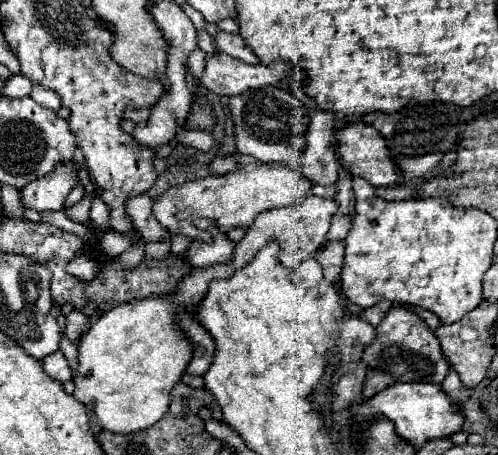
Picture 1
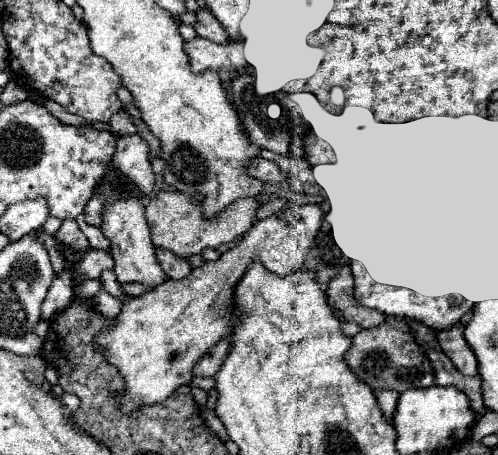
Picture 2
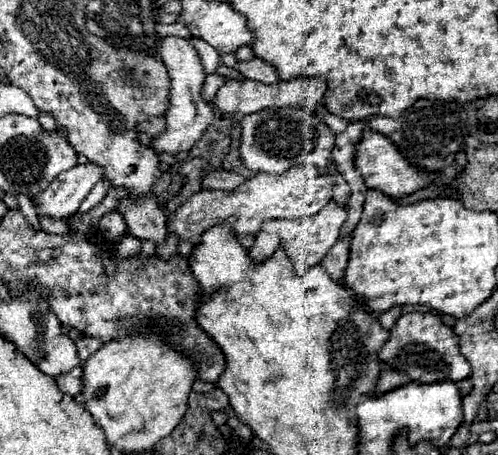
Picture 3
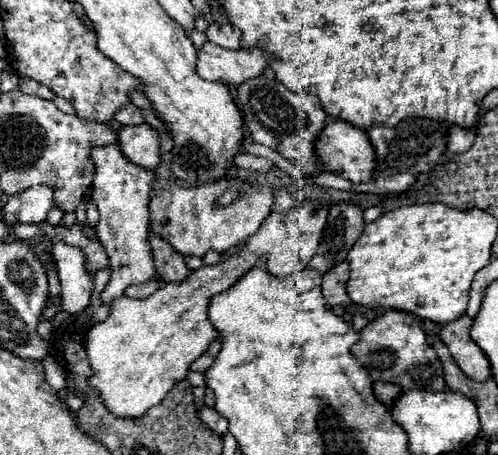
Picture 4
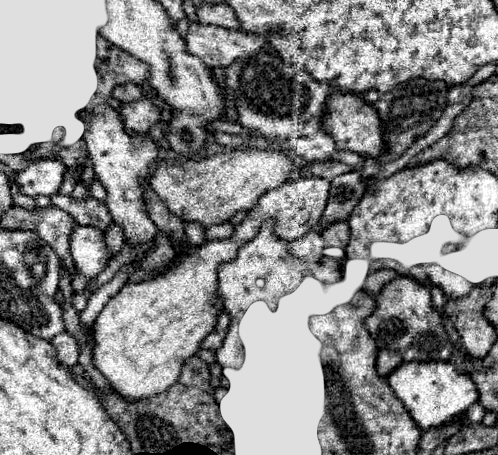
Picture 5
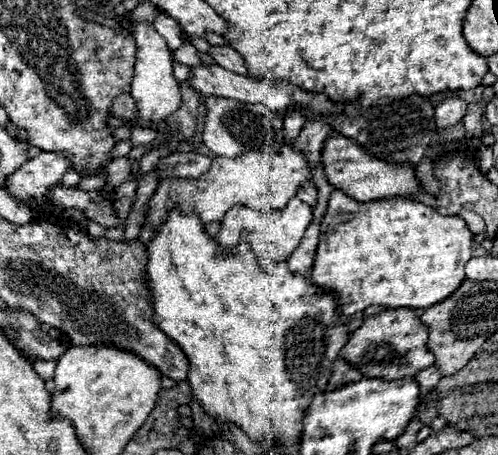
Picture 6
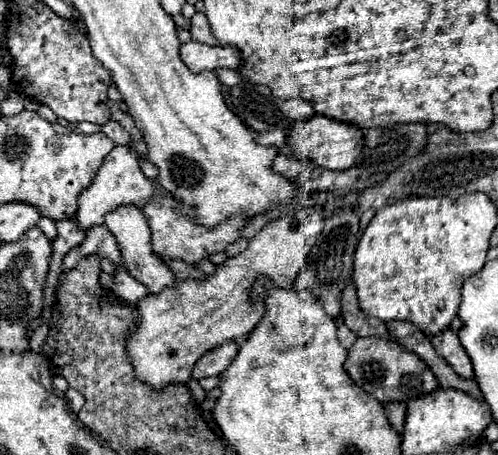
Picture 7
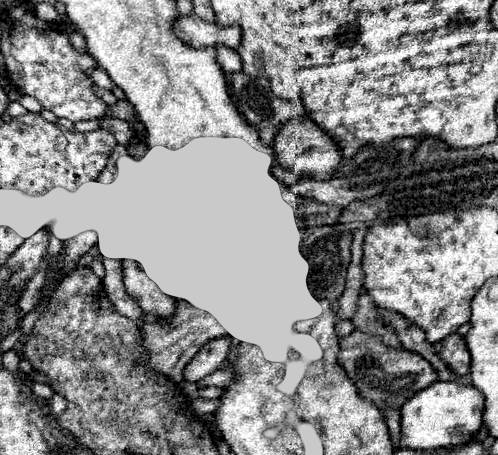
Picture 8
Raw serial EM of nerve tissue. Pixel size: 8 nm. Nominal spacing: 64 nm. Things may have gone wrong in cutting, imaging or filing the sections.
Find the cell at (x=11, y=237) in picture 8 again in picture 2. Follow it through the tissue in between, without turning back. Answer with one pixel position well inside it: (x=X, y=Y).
(x=20, y=219)

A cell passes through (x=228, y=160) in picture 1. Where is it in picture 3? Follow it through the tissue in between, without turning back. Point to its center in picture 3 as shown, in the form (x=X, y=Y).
(x=219, y=181)

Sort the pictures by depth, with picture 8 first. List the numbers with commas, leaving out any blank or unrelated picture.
8, 7, 2, 4, 5, 1, 3, 6

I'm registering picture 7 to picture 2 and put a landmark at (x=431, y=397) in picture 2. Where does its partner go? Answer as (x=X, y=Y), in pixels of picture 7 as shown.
(x=435, y=401)

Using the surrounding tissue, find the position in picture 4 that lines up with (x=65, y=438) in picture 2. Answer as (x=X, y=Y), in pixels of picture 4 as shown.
(x=67, y=441)

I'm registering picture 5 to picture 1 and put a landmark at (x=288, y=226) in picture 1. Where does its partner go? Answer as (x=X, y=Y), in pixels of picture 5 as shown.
(x=289, y=203)

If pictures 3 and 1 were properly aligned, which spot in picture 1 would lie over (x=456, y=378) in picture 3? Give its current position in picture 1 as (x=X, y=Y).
(x=440, y=377)

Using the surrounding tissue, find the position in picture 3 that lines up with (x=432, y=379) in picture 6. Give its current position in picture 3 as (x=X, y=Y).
(x=470, y=387)

